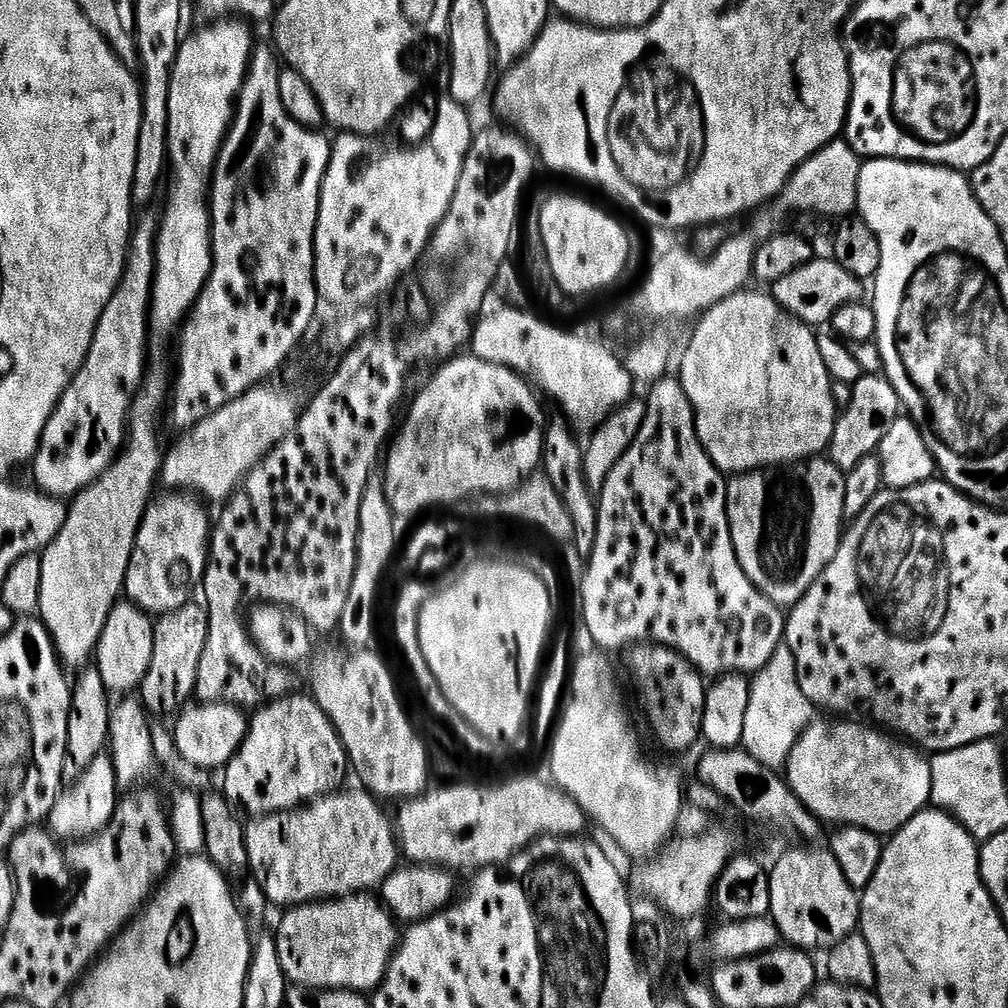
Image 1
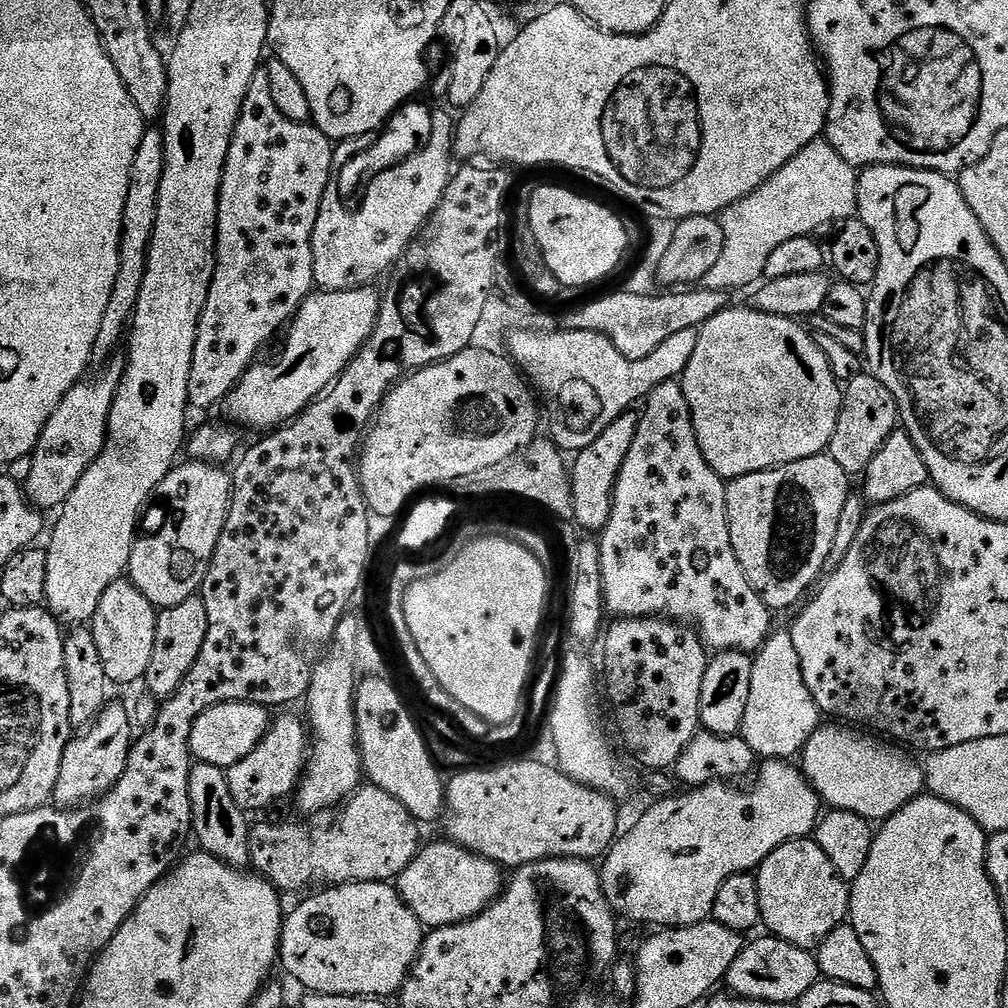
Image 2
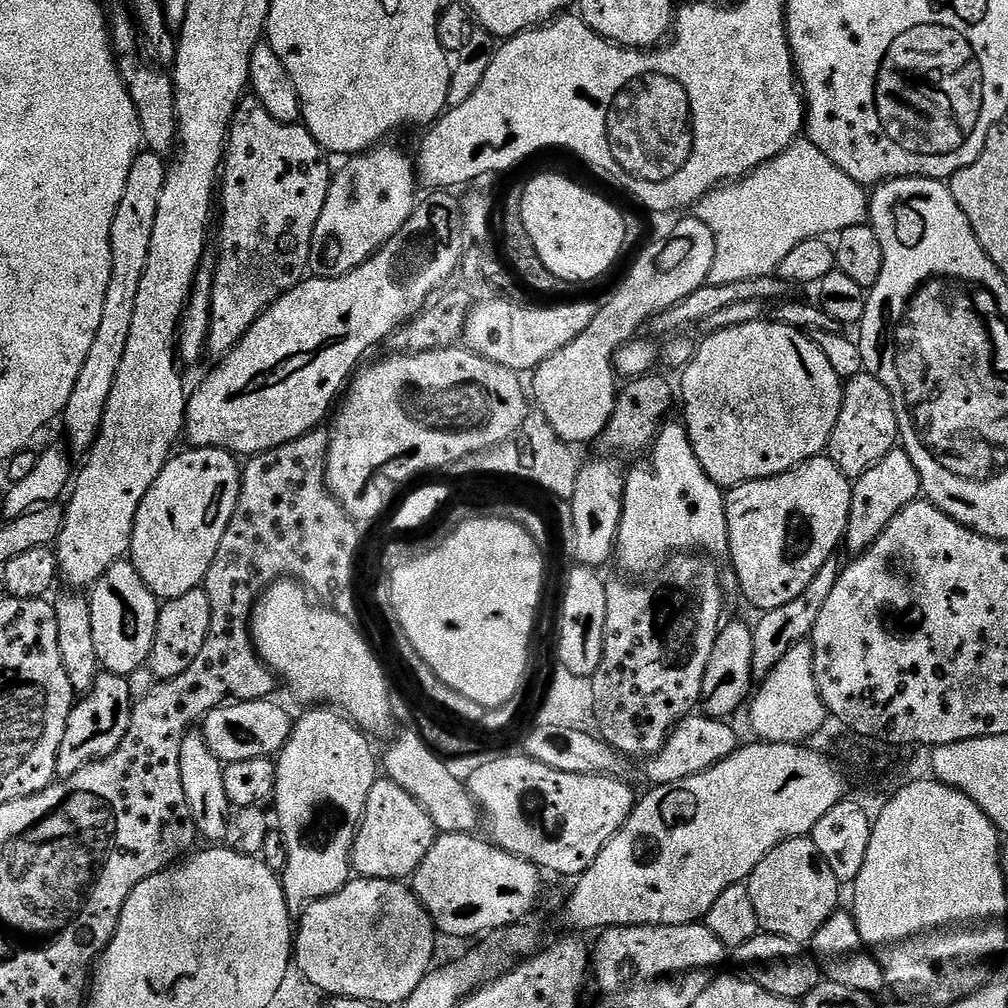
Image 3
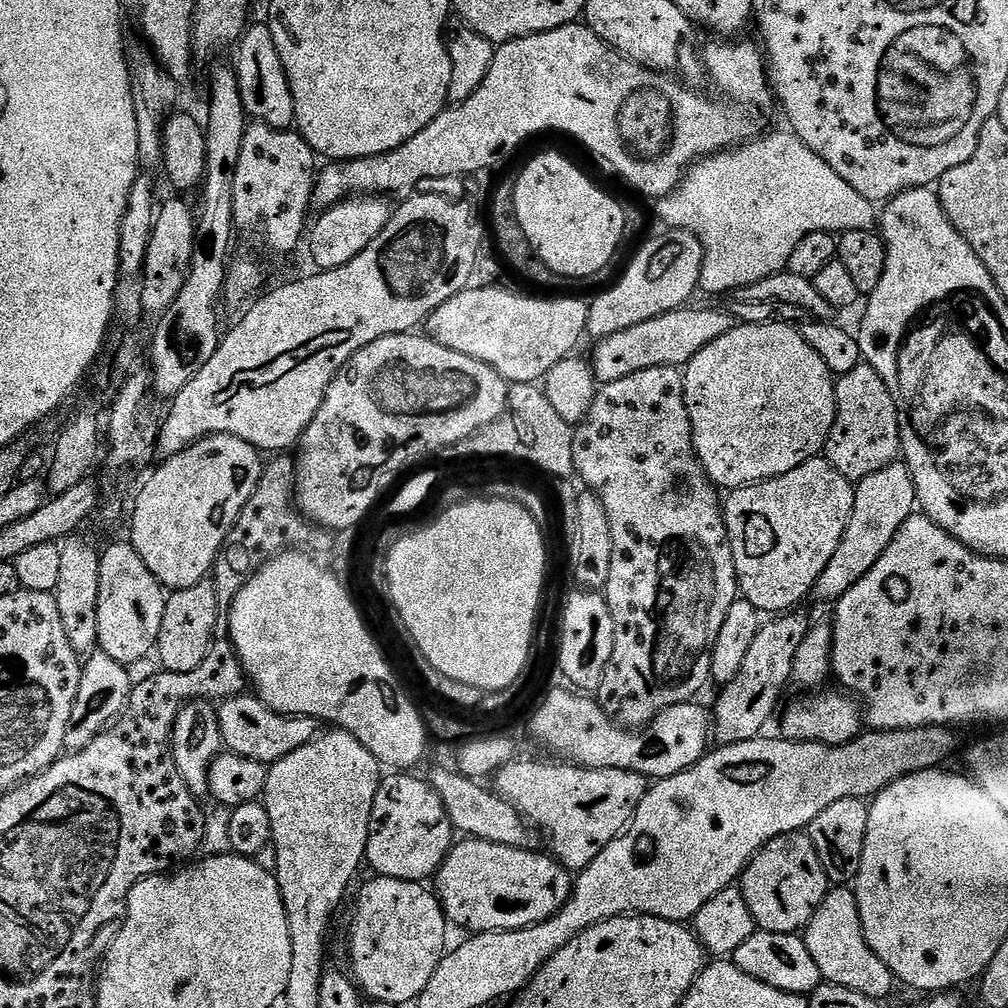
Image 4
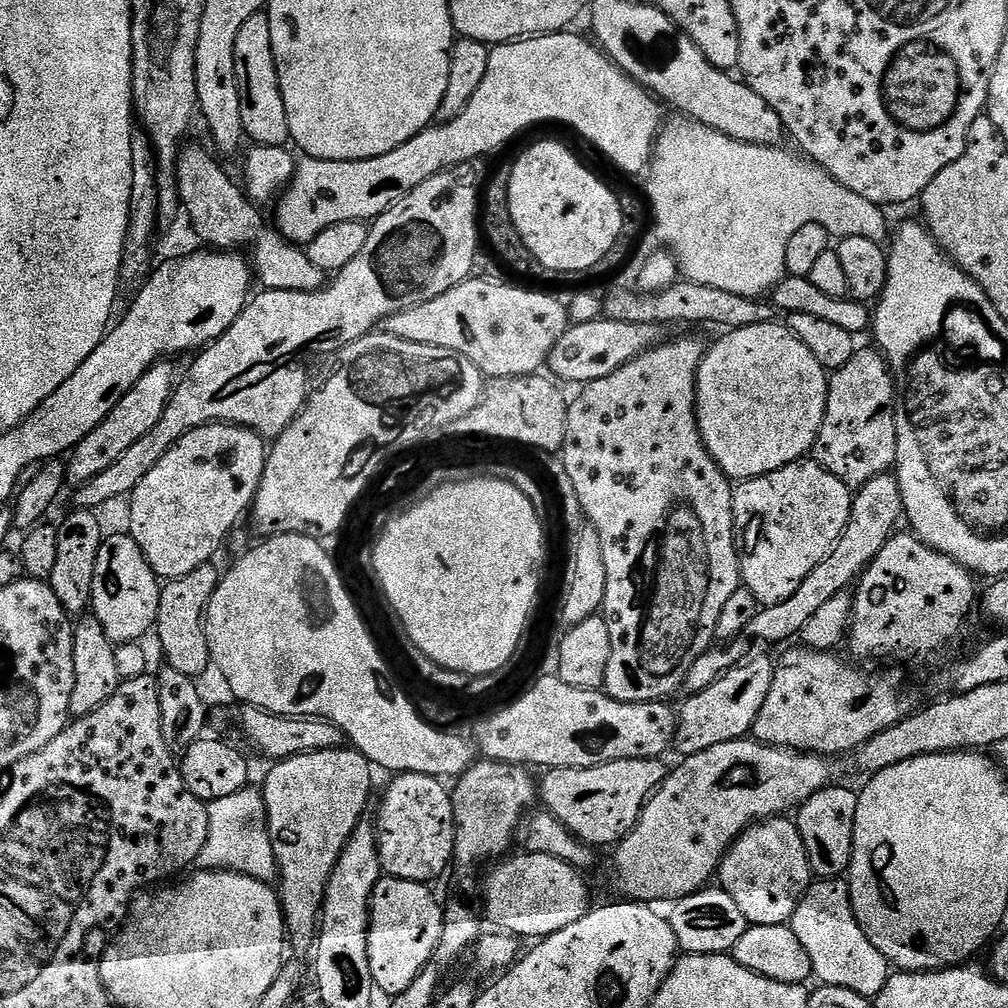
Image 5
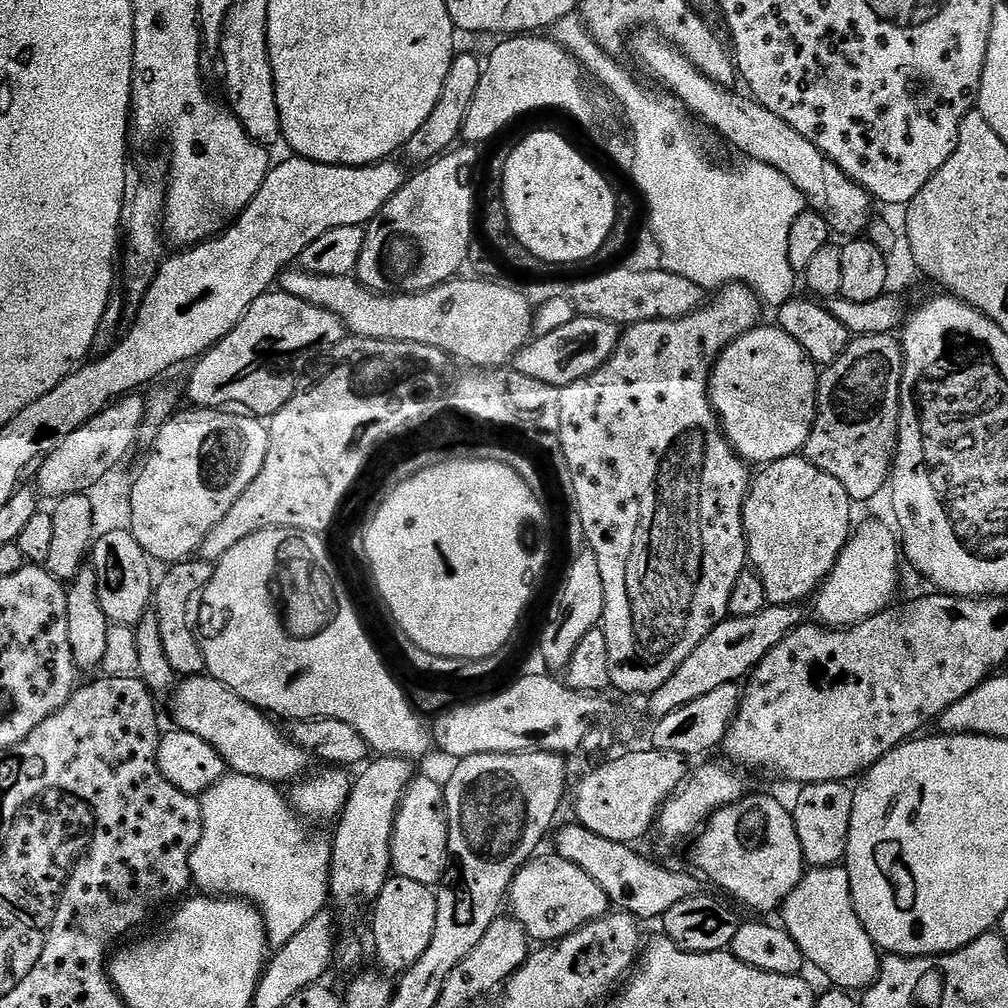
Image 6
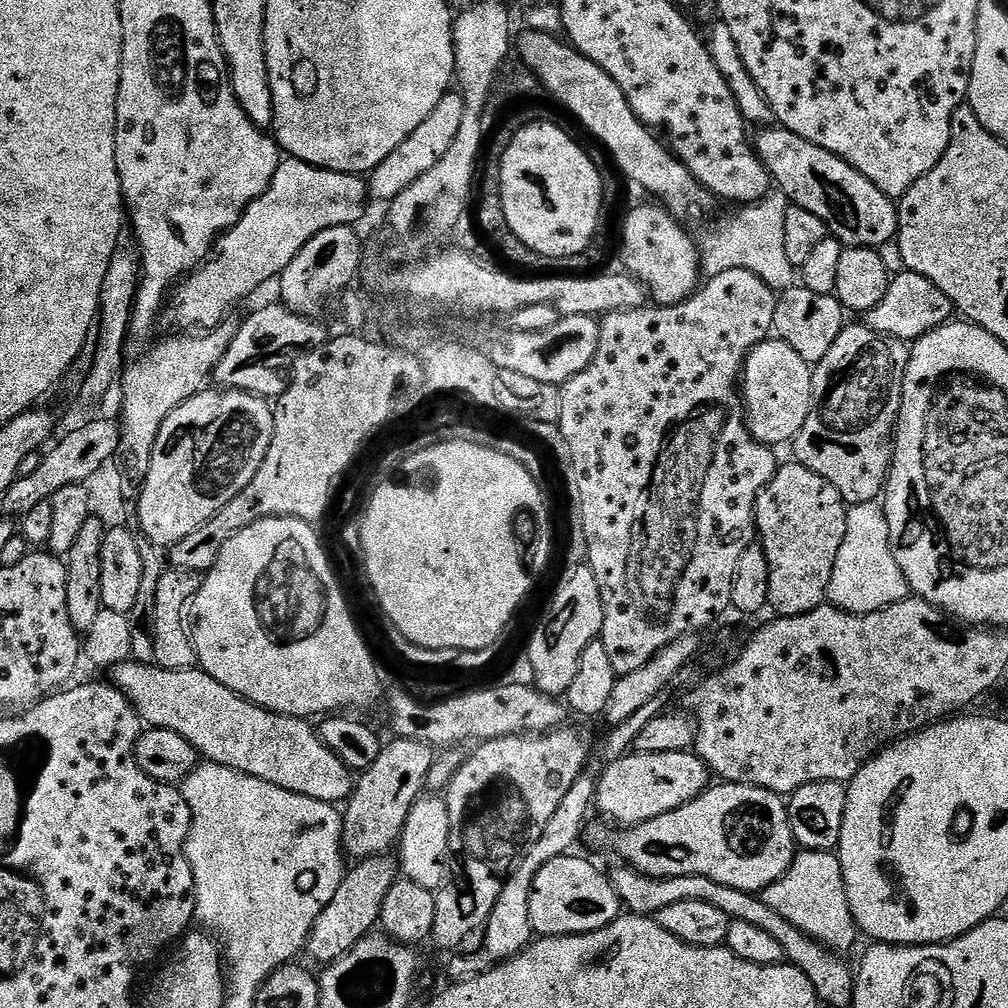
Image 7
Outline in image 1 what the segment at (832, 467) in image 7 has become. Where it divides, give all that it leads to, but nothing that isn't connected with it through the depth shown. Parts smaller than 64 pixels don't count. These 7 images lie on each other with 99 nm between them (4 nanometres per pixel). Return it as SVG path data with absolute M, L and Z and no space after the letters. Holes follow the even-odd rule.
M864 374L861 380L852 388L852 397L848 405L843 405L842 411L836 417L836 429L832 442L826 452L833 464L841 472L847 474L858 466L867 456L873 455L879 449L882 438L886 438L886 430L902 416L902 405L894 386L883 374Z

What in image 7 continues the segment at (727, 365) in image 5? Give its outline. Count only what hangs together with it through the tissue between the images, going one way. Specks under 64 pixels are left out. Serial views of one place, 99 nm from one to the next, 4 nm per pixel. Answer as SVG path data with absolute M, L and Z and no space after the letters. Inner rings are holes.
M775 338L763 340L744 359L742 399L754 439L769 446L795 440L812 409L812 369L786 342Z

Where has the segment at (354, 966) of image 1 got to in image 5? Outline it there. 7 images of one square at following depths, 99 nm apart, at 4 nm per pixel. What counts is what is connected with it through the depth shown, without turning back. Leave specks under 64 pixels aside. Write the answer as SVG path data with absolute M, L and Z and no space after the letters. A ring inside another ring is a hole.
M384 876L372 894L368 926L369 962L375 987L389 998L401 996L432 961L444 929L444 909L428 884Z

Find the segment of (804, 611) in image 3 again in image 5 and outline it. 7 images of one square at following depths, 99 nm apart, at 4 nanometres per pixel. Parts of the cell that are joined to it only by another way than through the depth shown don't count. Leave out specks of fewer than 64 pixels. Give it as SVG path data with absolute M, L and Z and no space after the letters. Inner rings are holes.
M754 656L719 676L706 690L688 696L684 705L679 705L675 751L680 751L684 756L696 756L699 752L710 750L710 746L743 740L751 733L758 714L769 697L776 673L774 660L768 656Z

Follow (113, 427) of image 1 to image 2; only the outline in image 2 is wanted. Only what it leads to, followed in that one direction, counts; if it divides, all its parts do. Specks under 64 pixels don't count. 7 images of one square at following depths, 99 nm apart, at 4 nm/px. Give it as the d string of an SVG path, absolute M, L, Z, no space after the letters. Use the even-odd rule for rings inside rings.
M112 358L103 365L104 373L93 380L81 379L79 384L65 394L62 402L50 414L40 435L40 441L30 457L26 495L31 507L59 509L68 501L68 496L78 486L78 478L102 454L108 440L108 419L120 379L124 373L124 360Z

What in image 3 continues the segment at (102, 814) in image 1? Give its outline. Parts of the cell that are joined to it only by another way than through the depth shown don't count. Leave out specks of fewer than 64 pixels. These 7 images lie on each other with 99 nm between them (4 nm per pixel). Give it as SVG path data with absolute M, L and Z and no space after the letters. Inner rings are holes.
M101 671L92 689L72 705L66 734L62 734L62 746L56 755L57 777L78 774L78 770L90 766L95 760L104 760L114 754L118 746L122 746L122 738L126 738L126 730L132 724L133 703L127 679Z

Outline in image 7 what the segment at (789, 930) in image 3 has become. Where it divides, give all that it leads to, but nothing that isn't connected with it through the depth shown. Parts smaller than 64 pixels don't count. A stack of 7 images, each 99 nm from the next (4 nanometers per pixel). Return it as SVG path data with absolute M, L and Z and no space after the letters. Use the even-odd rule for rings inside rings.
M716 782L704 789L704 792L698 798L694 798L686 806L682 806L678 810L670 810L666 814L658 814L658 818L650 818L641 824L621 827L620 832L616 832L612 836L612 832L607 828L609 825L589 823L586 828L586 840L589 840L596 848L608 848L612 844L612 848L621 856L623 863L629 868L638 870L647 876L654 878L678 878L679 876L701 876L702 878L710 878L710 882L718 882L722 886L734 886L734 890L746 890L753 894L763 893L764 889L771 886L774 882L778 882L778 878L782 878L782 874L786 874L786 870L790 870L790 866L794 862L798 845L792 827L788 821L788 805L785 797L776 795L775 792L759 788L758 786L750 786L749 784L730 784L727 782Z

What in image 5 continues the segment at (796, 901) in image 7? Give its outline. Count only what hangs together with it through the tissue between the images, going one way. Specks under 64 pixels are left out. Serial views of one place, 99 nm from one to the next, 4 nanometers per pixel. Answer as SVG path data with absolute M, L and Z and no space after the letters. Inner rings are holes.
M820 878L813 883L812 887L803 898L800 899L798 910L794 910L790 921L792 933L802 942L806 954L810 954L812 974L821 985L842 990L854 990L854 994L875 998L883 990L890 975L890 965L878 950L874 950L874 942L862 934L858 922L854 918L852 899L848 893L848 885L840 878Z

